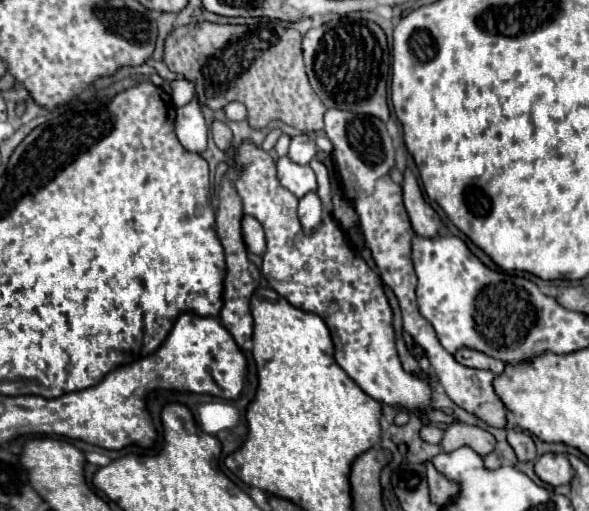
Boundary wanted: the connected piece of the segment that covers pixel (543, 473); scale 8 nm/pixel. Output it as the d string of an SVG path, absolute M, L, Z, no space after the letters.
M544 454L536 460L536 476L550 486L568 484L572 480L572 466L564 454Z

